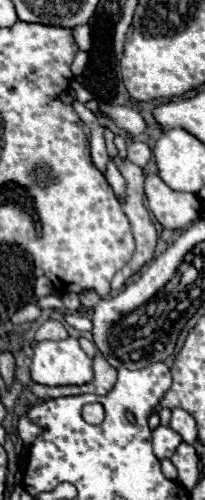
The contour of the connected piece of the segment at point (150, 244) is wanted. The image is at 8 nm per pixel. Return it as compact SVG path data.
M106 130L104 138L106 138L108 156L114 160L114 164L118 166L120 174L122 174L124 180L126 180L126 194L120 198L120 204L122 204L124 214L126 214L128 220L130 220L132 234L134 234L134 240L136 240L136 252L134 252L134 256L132 256L132 260L130 260L122 270L118 270L116 276L112 278L112 290L120 290L132 274L136 274L144 264L148 264L148 262L152 260L154 250L156 250L156 242L158 242L158 230L156 230L156 224L154 224L154 220L152 220L152 216L150 216L150 212L148 212L148 208L146 208L146 204L144 204L144 172L142 172L142 168L138 168L136 164L132 164L132 162L126 160L126 158L120 158L120 154L118 154L118 150L116 150L116 146L114 146L114 134L112 134L110 130Z

